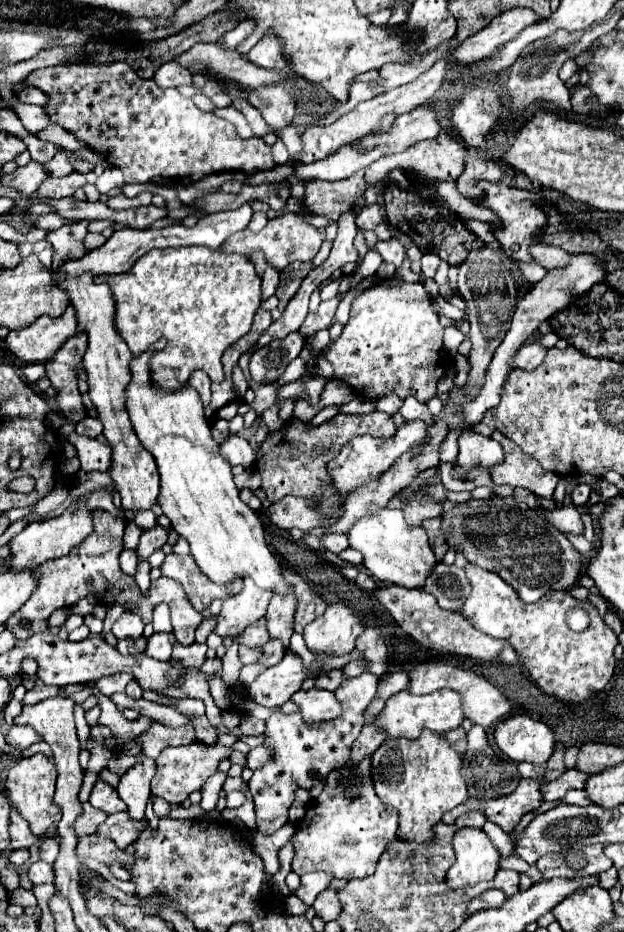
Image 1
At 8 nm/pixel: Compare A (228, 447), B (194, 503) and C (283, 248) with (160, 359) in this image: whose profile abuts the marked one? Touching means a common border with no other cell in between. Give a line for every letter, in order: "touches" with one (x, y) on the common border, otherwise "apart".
A: apart
B: touches (150, 364)
C: touches (235, 252)

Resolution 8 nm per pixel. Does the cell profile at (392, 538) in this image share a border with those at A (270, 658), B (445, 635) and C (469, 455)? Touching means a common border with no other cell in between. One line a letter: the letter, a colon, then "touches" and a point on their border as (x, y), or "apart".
A: apart
B: touches (401, 585)
C: apart

